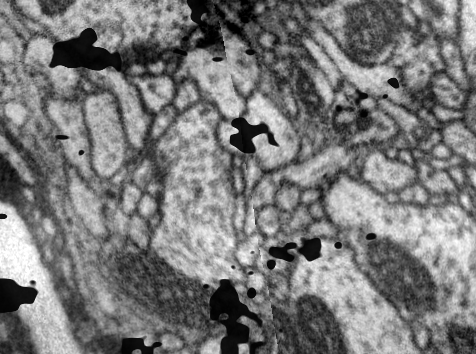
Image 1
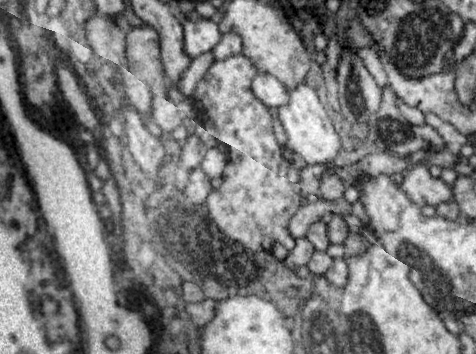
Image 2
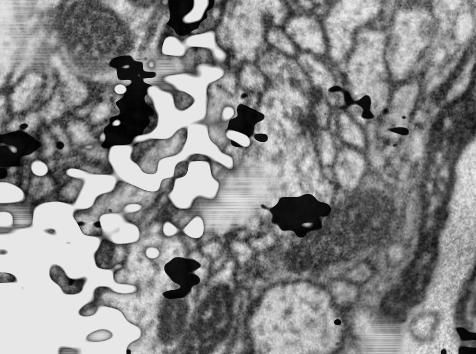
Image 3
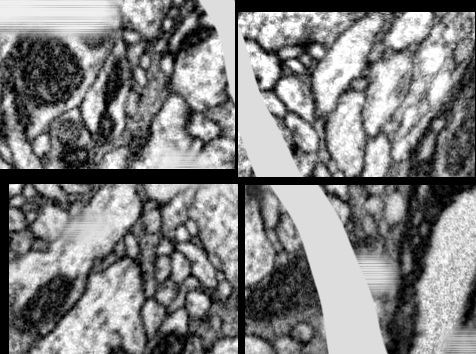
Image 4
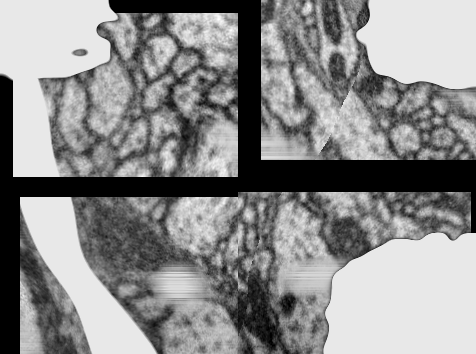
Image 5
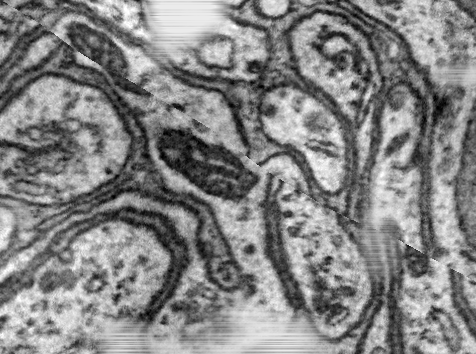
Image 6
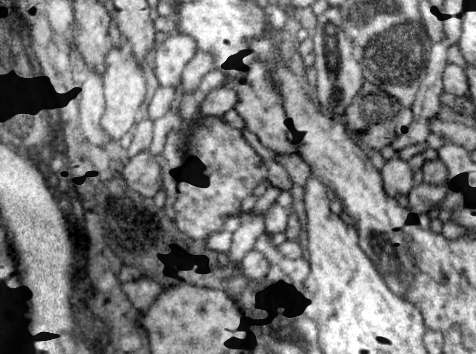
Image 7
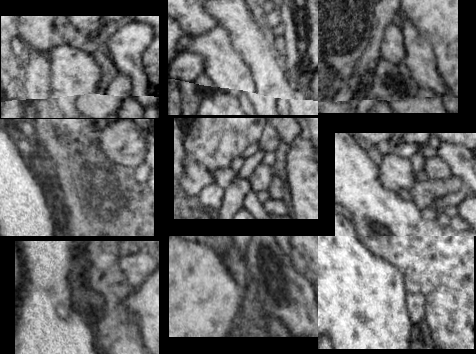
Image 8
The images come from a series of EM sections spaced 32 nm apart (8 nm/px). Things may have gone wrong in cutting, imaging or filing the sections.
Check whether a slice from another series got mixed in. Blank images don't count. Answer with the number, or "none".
6

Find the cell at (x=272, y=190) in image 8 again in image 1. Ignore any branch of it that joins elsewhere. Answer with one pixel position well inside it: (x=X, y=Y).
(x=268, y=223)

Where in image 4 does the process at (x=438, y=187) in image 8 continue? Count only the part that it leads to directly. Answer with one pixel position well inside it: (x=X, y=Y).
(x=20, y=243)

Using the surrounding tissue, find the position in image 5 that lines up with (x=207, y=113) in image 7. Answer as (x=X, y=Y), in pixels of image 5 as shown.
(x=205, y=108)

